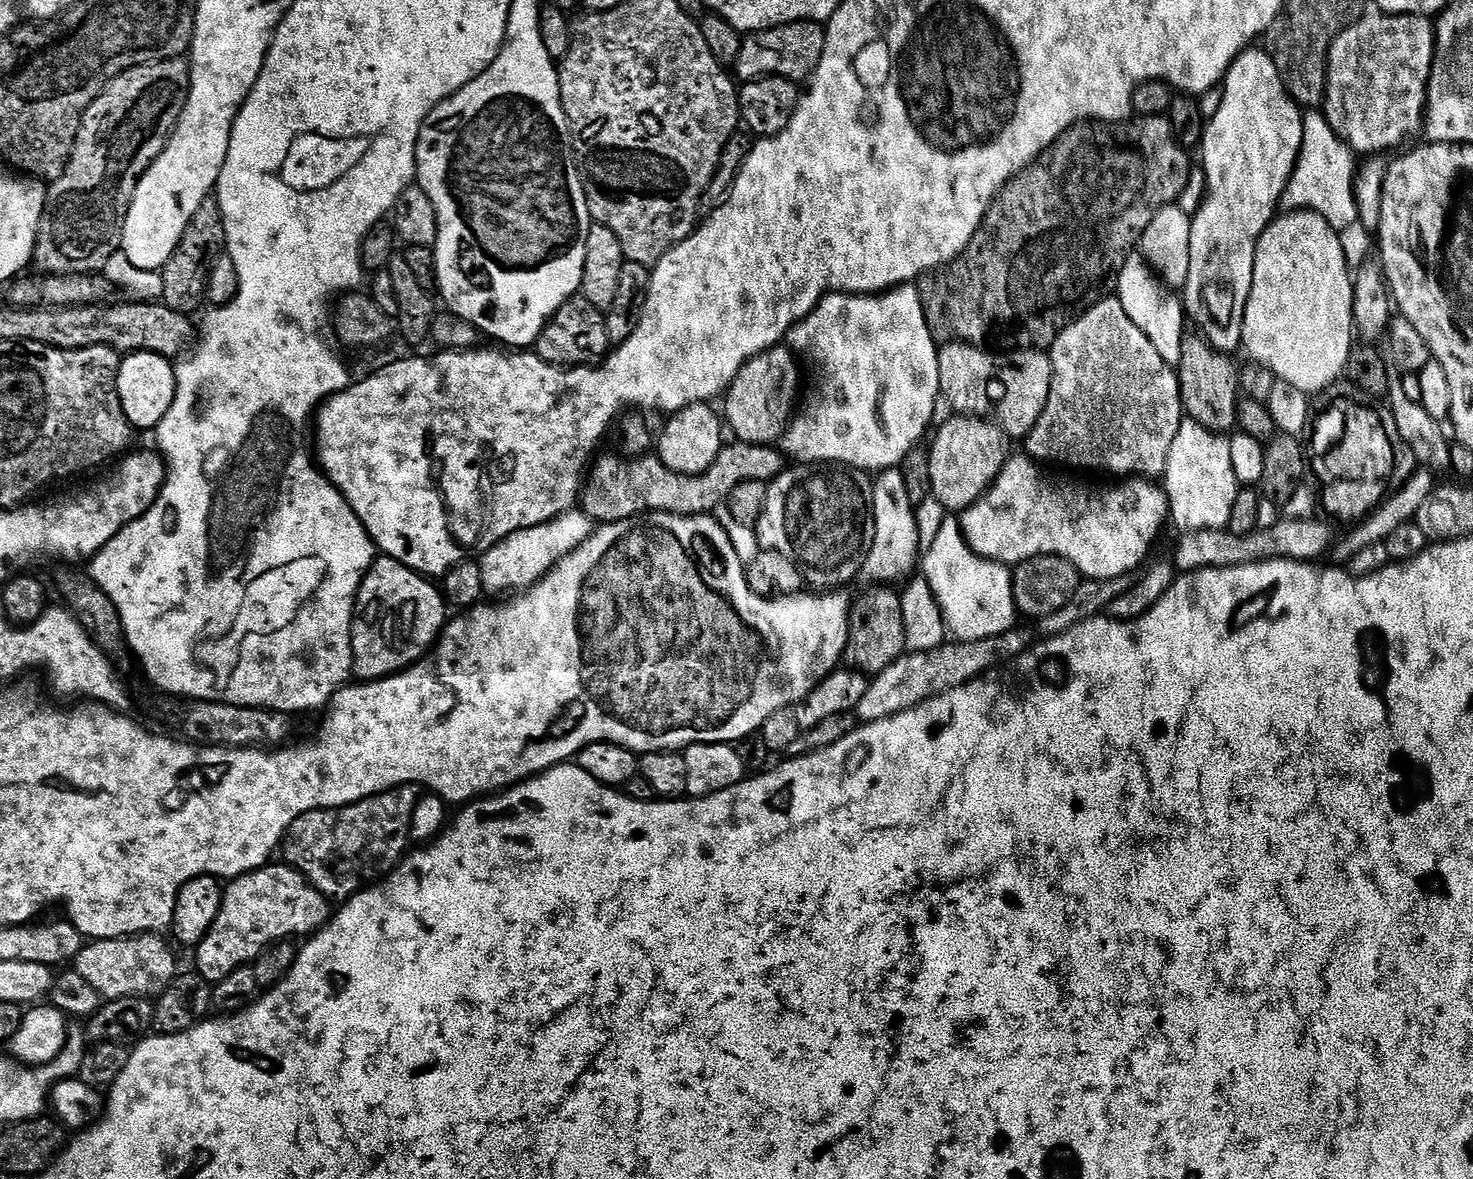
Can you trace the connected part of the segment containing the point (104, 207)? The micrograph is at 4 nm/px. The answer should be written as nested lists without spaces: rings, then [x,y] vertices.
[[[177,58],[134,66],[113,78],[102,89],[99,98],[80,117],[76,145],[66,170],[57,180],[51,181],[48,188],[48,202],[44,206],[40,233],[36,236],[34,268],[37,268],[37,273],[50,276],[90,276],[105,271],[104,264],[110,263],[112,255],[121,251],[126,214],[140,177],[168,145],[188,101],[191,85],[192,69],[189,61]]]

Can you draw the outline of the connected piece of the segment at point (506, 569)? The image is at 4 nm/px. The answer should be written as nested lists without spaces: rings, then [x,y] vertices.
[[[575,508],[563,512],[556,520],[523,528],[504,539],[498,547],[485,553],[482,570],[485,577],[490,579],[491,585],[493,582],[496,586],[510,590],[509,592],[527,590],[543,580],[561,558],[580,548],[582,542],[588,540],[595,529],[595,521],[583,509]]]

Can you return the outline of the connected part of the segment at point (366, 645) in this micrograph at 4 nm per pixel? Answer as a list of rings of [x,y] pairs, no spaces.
[[[381,555],[368,569],[364,583],[360,585],[358,615],[352,625],[354,672],[361,681],[381,680],[387,676],[393,676],[395,672],[403,672],[404,669],[418,663],[432,651],[449,619],[449,605],[441,589],[437,585],[436,589],[432,584],[435,583],[431,579],[410,570],[405,564],[393,560],[390,556]]]

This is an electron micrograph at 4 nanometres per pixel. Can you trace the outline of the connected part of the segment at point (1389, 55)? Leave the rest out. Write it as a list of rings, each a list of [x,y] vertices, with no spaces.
[[[1365,14],[1351,24],[1343,34],[1332,44],[1332,49],[1328,52],[1326,67],[1328,70],[1328,91],[1325,95],[1322,105],[1322,111],[1328,117],[1328,125],[1333,128],[1341,138],[1351,146],[1353,153],[1368,152],[1364,154],[1384,154],[1384,152],[1400,142],[1404,141],[1406,136],[1410,136],[1423,129],[1427,109],[1427,93],[1430,88],[1432,66],[1436,64],[1436,30],[1433,21],[1427,16],[1390,16],[1387,14]]]

